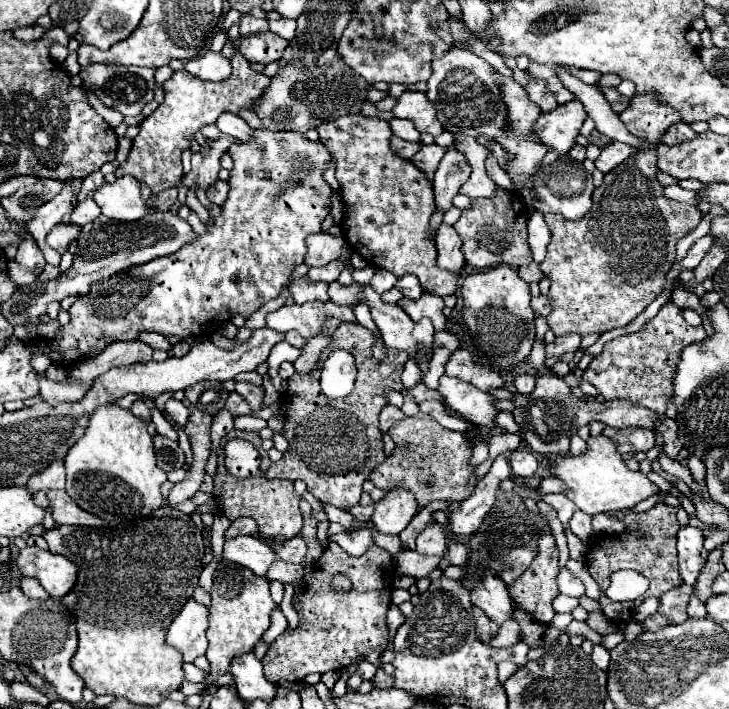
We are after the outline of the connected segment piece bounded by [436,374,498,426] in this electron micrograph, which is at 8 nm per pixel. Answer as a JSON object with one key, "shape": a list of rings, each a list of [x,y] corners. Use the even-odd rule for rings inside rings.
{"shape":[[[446,374],[440,378],[440,384],[436,390],[442,394],[444,404],[450,406],[464,420],[472,424],[494,426],[494,416],[498,412],[494,410],[492,406],[494,398],[488,392],[472,388],[472,384],[456,380]]]}

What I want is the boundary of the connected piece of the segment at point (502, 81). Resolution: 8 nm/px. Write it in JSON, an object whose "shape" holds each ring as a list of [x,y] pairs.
{"shape":[[[494,70],[494,80],[498,82],[498,88],[500,88],[500,94],[502,94],[502,100],[506,104],[506,112],[508,112],[508,120],[506,120],[506,128],[504,128],[504,136],[496,138],[496,142],[504,148],[504,152],[508,154],[508,160],[506,160],[506,172],[508,176],[514,180],[514,182],[520,182],[522,186],[532,186],[532,178],[546,154],[548,148],[544,148],[544,144],[540,142],[534,142],[532,140],[532,124],[536,122],[536,116],[540,114],[540,108],[536,108],[536,104],[532,104],[528,100],[528,94],[524,92],[524,88],[508,78],[508,76],[502,76],[498,70]]]}

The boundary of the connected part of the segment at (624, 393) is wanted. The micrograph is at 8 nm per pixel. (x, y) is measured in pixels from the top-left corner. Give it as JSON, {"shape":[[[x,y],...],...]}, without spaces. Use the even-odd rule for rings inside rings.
{"shape":[[[666,302],[662,310],[636,334],[620,336],[604,346],[604,352],[596,356],[584,370],[584,380],[596,386],[606,400],[628,400],[644,406],[656,414],[664,414],[672,394],[672,372],[676,372],[676,360],[680,352],[706,338],[704,328],[688,326],[682,318],[682,310],[672,302]]]}

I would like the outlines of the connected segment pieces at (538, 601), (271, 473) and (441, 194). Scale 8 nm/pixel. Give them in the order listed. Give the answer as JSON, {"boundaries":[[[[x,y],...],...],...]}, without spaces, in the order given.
{"boundaries":[[[[544,528],[540,532],[538,538],[538,554],[532,560],[532,564],[528,566],[528,570],[522,572],[522,576],[508,588],[510,596],[514,600],[514,604],[532,616],[532,620],[540,622],[540,624],[550,624],[550,620],[554,618],[554,608],[552,608],[552,600],[558,596],[558,584],[556,584],[556,576],[558,576],[560,568],[558,568],[558,550],[554,544],[554,538],[550,534],[548,528]]],[[[344,322],[340,324],[340,328],[334,332],[334,342],[330,344],[330,348],[342,348],[348,350],[354,358],[356,358],[356,366],[358,366],[358,380],[356,380],[356,388],[352,390],[352,394],[348,394],[342,400],[330,400],[322,394],[320,390],[320,370],[322,370],[322,360],[324,360],[324,352],[320,354],[320,360],[316,364],[316,368],[312,372],[294,372],[292,378],[288,378],[288,390],[286,394],[282,394],[282,402],[286,402],[286,412],[284,412],[284,426],[282,426],[282,436],[288,440],[290,444],[290,452],[286,452],[282,456],[282,460],[272,462],[266,476],[268,478],[288,478],[288,480],[304,480],[308,490],[322,502],[322,504],[332,504],[336,508],[352,508],[356,504],[360,504],[360,494],[362,494],[362,484],[368,478],[368,474],[372,472],[372,468],[380,462],[386,460],[384,454],[384,444],[382,444],[382,432],[378,428],[378,414],[382,410],[382,406],[386,406],[386,398],[384,398],[384,388],[392,386],[394,390],[402,390],[402,370],[404,364],[408,360],[408,352],[404,350],[388,350],[388,358],[384,362],[376,362],[372,358],[372,346],[374,342],[374,334],[364,328],[358,322]]],[[[454,146],[448,148],[446,156],[438,164],[438,170],[434,172],[434,198],[436,198],[436,210],[448,212],[452,208],[452,198],[460,192],[460,186],[468,180],[470,166],[466,158],[454,150]]]]}

